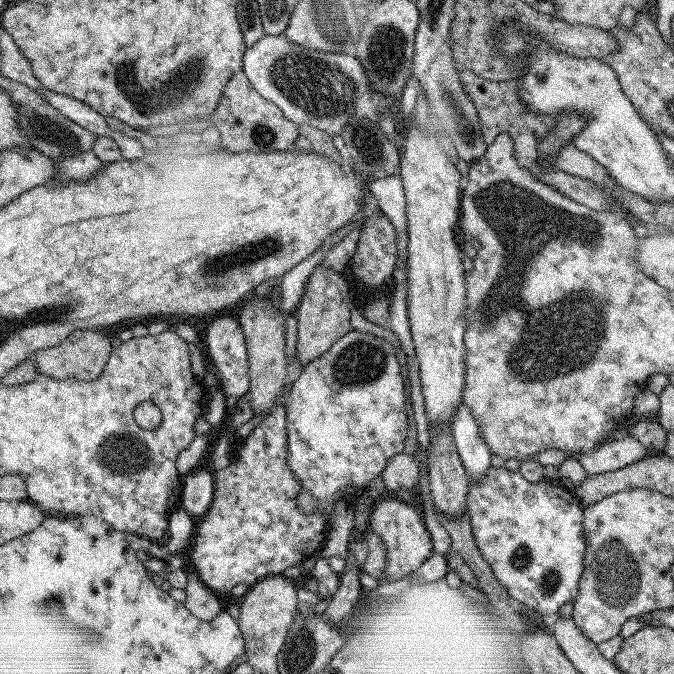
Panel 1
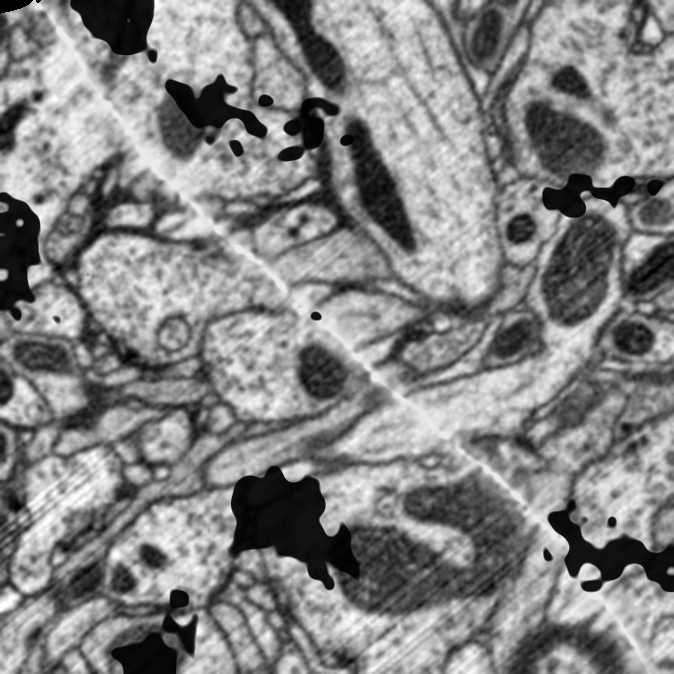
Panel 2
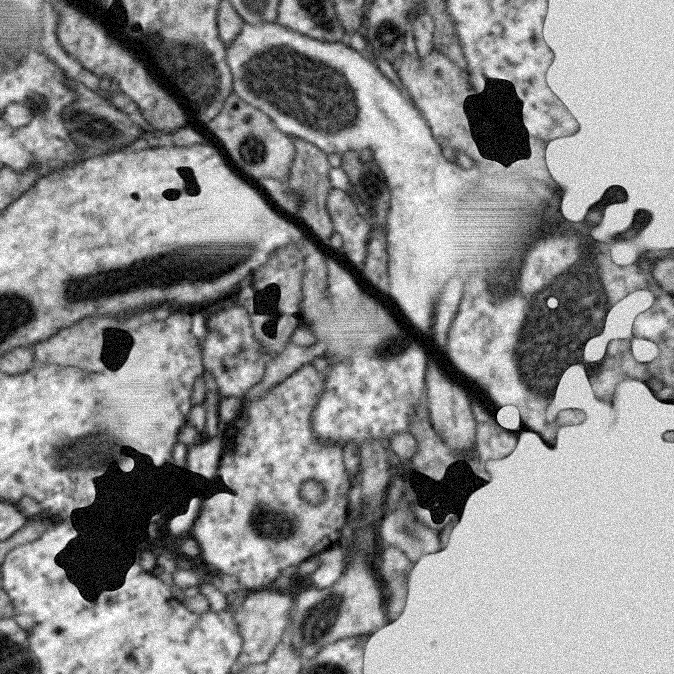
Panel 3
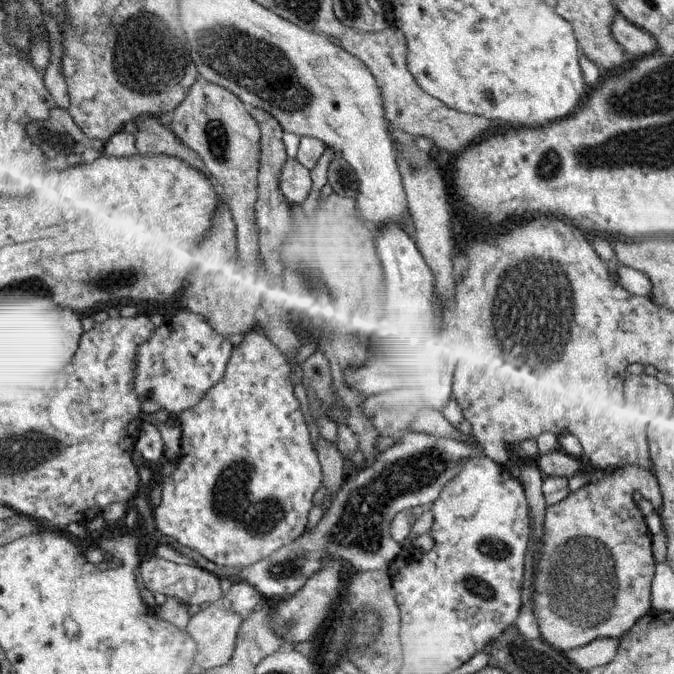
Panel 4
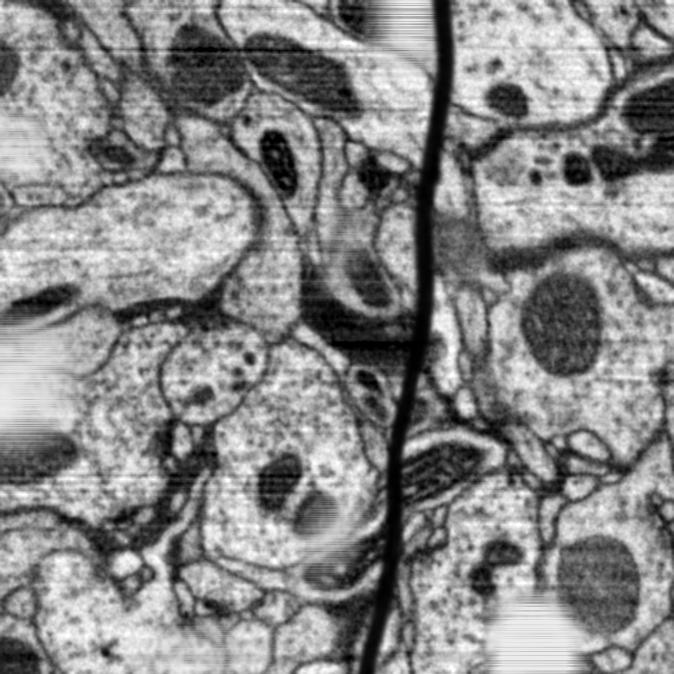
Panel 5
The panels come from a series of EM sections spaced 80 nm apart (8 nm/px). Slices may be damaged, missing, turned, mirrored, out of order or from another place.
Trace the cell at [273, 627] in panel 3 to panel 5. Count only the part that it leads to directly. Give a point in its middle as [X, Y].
[248, 646]

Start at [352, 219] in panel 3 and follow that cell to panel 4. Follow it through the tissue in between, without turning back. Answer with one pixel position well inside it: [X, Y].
[295, 183]

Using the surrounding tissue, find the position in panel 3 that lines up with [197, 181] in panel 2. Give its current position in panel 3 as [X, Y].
[171, 440]

